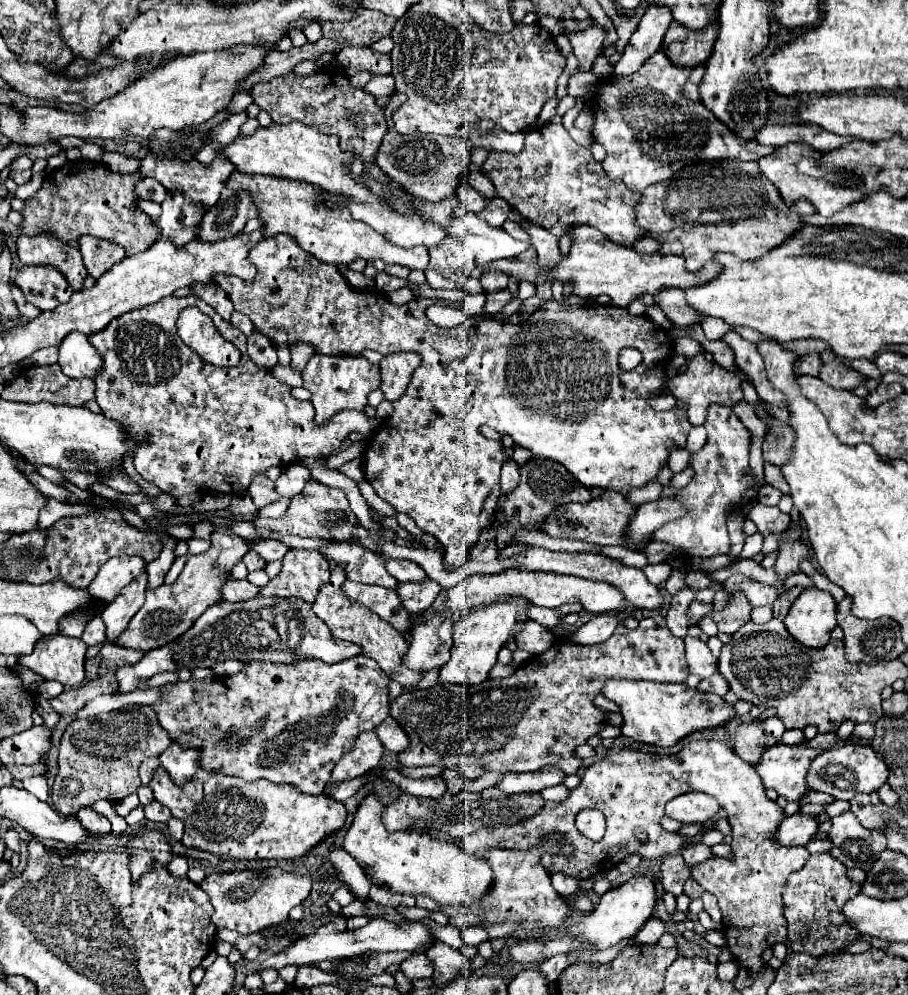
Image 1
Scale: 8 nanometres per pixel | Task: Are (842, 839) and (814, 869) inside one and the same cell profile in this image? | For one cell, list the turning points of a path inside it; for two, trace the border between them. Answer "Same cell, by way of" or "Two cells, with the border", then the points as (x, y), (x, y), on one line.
Two cells, with the border (830, 851), (830, 853), (835, 858), (838, 858), (848, 869)

